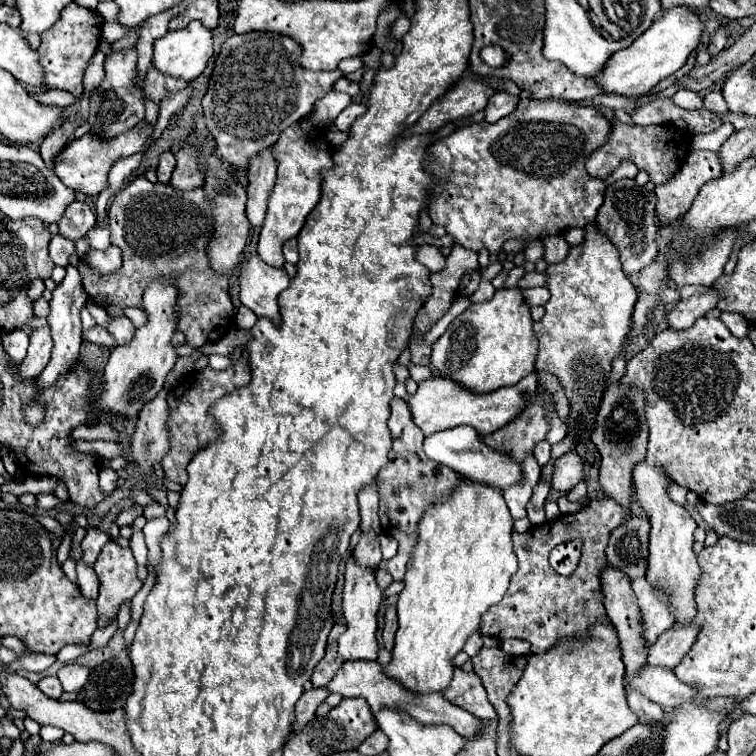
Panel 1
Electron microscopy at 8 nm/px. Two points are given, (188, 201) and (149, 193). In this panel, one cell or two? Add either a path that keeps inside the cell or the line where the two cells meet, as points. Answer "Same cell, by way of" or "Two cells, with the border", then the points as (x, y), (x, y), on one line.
Same cell, by way of (168, 209)

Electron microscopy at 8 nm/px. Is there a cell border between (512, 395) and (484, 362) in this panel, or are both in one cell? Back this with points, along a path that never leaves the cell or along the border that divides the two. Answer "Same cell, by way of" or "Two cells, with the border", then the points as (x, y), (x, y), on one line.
Two cells, with the border (474, 393), (481, 396), (494, 393), (495, 390), (502, 389), (502, 387), (514, 386), (530, 374)

